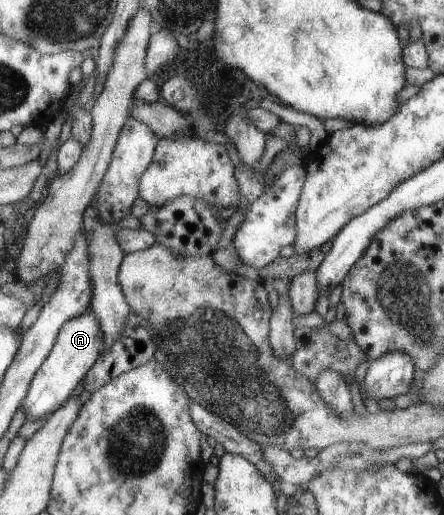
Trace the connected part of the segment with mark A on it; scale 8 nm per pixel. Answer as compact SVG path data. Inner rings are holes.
M92 310L67 321L62 326L50 355L33 377L29 392L23 399L21 407L25 407L28 421L57 412L63 403L75 395L78 386L83 382L89 370L93 368L104 349L101 325Z

